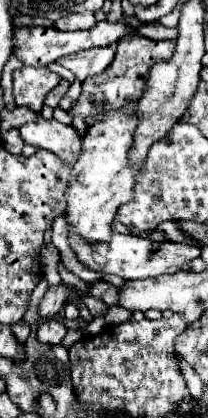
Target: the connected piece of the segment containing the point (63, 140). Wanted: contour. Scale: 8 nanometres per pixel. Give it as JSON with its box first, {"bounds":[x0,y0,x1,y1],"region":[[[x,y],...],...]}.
{"bounds":[19,117,81,163],"region":[[[39,117],[33,123],[25,123],[19,131],[25,143],[53,151],[67,163],[75,163],[81,149],[81,135],[71,125],[63,125],[55,119],[47,121]]]}

